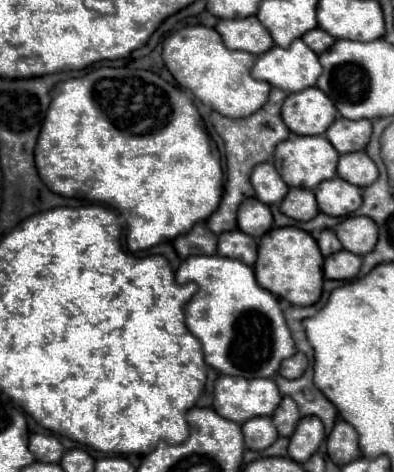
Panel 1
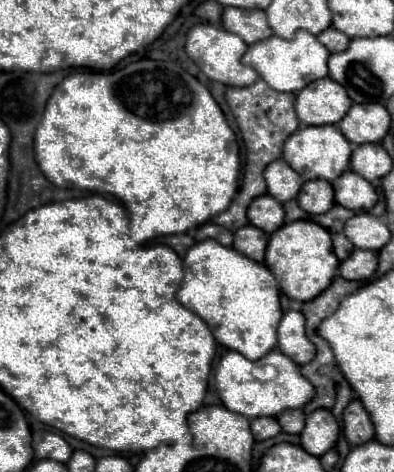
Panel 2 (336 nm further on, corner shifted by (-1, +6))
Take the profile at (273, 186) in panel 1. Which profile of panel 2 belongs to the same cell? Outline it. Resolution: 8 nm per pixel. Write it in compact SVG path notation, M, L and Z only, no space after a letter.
M278 158L266 166L264 180L266 180L268 192L278 202L286 202L290 198L296 198L298 190L302 186L302 176L296 170L292 170L282 158Z

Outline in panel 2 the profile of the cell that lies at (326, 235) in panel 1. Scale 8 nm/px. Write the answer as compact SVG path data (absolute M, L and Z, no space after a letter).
M342 232L334 234L334 236L332 236L332 240L334 240L334 254L338 256L338 260L344 260L344 258L350 254L350 250L354 248L354 246L352 246L352 242L350 242Z

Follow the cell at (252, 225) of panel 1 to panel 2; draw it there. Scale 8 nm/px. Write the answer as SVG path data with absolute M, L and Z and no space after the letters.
M260 194L248 206L248 220L264 232L274 232L284 222L284 208L274 196Z

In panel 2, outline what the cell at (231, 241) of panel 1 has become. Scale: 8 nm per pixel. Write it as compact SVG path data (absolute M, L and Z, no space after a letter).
M246 224L234 232L234 248L246 254L248 258L254 258L256 262L264 260L266 244L268 244L268 234L252 224Z

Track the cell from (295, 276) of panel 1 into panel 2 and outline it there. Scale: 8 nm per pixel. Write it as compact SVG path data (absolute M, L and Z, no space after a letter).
M296 220L296 222L284 222L278 230L274 230L274 234L270 234L264 264L276 274L280 288L290 298L306 302L316 298L332 282L340 262L334 256L332 238L326 228L310 220Z

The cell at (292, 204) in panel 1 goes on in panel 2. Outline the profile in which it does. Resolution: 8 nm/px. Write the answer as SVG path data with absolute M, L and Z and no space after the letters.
M308 180L302 184L302 190L298 192L298 204L308 214L324 214L334 204L334 190L330 182L322 180Z

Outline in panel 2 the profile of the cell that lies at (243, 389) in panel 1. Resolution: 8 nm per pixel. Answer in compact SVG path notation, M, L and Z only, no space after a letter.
M230 350L215 369L215 385L221 402L228 410L248 418L272 416L276 418L282 410L302 408L312 396L312 384L300 374L296 362L286 358L280 350L272 350L258 362L250 362L242 354Z

